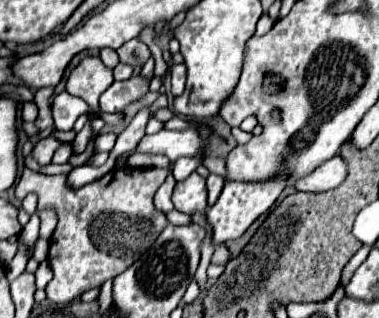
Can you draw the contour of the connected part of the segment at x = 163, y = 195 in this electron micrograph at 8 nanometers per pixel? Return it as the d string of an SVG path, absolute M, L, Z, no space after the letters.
M170 170L164 184L157 190L154 196L154 205L157 210L164 213L174 209L174 205L171 201L171 196L176 185L176 180Z

